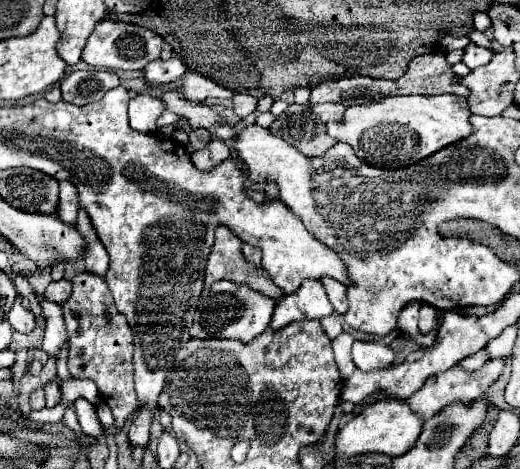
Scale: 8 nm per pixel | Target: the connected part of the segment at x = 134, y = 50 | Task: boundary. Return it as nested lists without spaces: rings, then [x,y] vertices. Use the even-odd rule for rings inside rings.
[[[105,18],[91,32],[81,60],[87,62],[89,66],[107,68],[107,70],[117,70],[117,68],[119,70],[143,70],[149,62],[159,58],[161,44],[163,44],[163,38],[155,34],[153,30],[147,30],[137,24],[127,24],[121,20]]]

